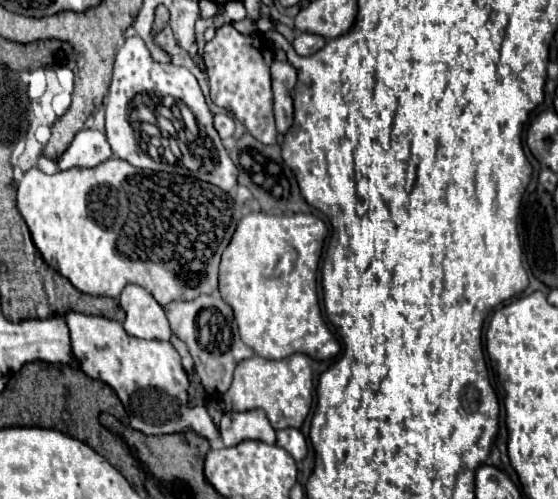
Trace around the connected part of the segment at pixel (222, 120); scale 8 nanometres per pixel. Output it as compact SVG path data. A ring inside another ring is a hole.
M216 114L214 116L214 128L222 140L230 138L234 134L234 118L230 114Z

